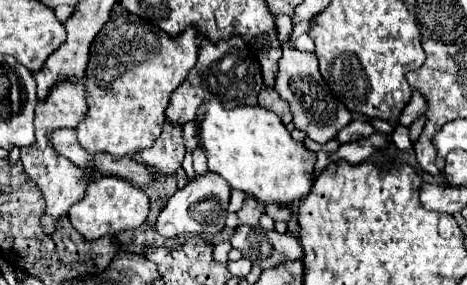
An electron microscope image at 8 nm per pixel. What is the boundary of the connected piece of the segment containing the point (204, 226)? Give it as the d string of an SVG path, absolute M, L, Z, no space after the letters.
M213 172L191 180L187 186L179 188L169 202L165 204L165 208L161 210L161 214L157 216L157 232L165 238L165 240L173 240L179 236L215 236L225 228L225 218L227 218L227 204L229 204L229 194L231 194L231 186L215 176Z

